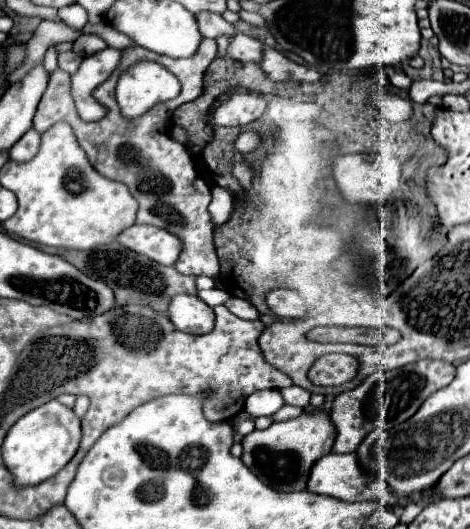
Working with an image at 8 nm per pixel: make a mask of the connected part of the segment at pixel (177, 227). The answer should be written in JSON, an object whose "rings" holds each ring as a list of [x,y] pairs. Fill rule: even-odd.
{"rings":[[[203,40],[199,46],[199,52],[191,58],[173,60],[155,52],[149,52],[141,46],[125,50],[121,66],[111,74],[107,82],[103,82],[95,92],[99,92],[99,104],[107,108],[107,114],[97,122],[85,122],[79,118],[73,98],[71,98],[71,86],[69,86],[69,74],[63,70],[55,70],[49,78],[49,86],[37,106],[37,114],[33,118],[33,128],[43,134],[49,130],[55,122],[67,122],[75,136],[79,146],[85,150],[87,158],[91,160],[93,168],[103,174],[109,180],[123,182],[131,194],[139,202],[137,210],[137,222],[139,224],[153,224],[153,226],[165,226],[169,232],[179,236],[183,240],[183,250],[179,254],[179,260],[175,262],[175,268],[181,274],[219,274],[219,260],[215,256],[215,246],[209,234],[209,186],[203,178],[197,176],[193,156],[189,150],[173,142],[167,132],[167,120],[171,120],[175,108],[179,108],[185,102],[193,102],[203,92],[203,74],[211,60],[217,56],[217,44],[213,40]],[[141,60],[151,60],[167,68],[171,74],[175,74],[181,82],[181,94],[173,100],[161,102],[155,108],[151,108],[147,114],[143,114],[139,120],[127,120],[119,114],[119,106],[115,100],[115,84],[117,78],[131,66]]]}

